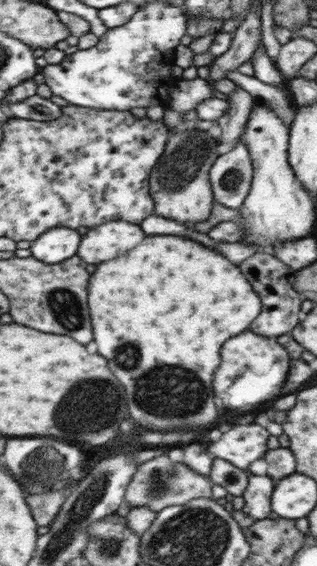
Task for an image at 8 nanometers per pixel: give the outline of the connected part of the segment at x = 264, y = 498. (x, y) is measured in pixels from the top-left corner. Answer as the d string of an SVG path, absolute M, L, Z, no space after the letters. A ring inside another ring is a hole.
M248 474L247 486L240 495L244 505L241 511L251 520L267 518L270 512L270 495L275 481L267 475Z

